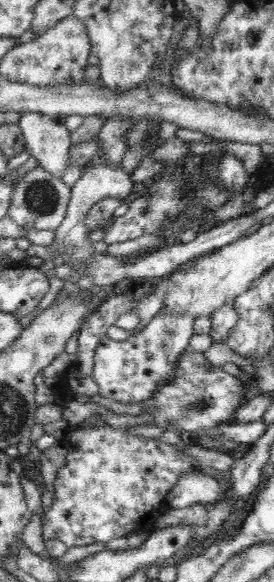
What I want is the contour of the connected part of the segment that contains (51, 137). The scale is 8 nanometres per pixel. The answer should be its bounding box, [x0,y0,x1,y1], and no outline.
[18,112,72,179]

